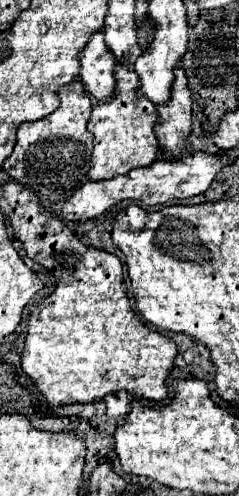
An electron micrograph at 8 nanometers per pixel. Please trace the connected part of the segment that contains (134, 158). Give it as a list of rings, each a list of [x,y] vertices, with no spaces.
[[[117,64],[115,66],[115,78],[117,78],[117,90],[115,96],[107,102],[101,102],[97,106],[93,106],[93,114],[91,120],[87,124],[87,130],[93,134],[93,154],[91,154],[91,170],[89,170],[89,178],[91,180],[107,180],[107,178],[115,178],[121,174],[131,172],[133,168],[141,168],[141,166],[149,166],[151,162],[157,160],[157,136],[155,136],[155,124],[159,122],[159,114],[155,104],[151,104],[145,98],[137,98],[133,96],[137,86],[139,86],[139,76]]]

